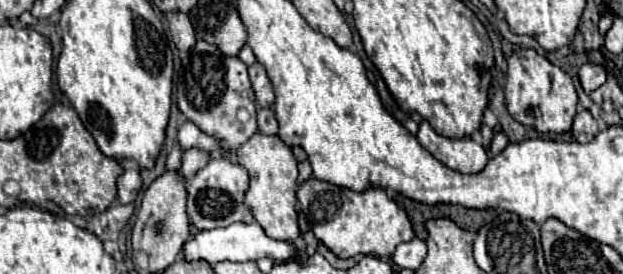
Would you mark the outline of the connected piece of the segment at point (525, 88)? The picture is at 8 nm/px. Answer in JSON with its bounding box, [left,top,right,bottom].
[505,49,577,133]

